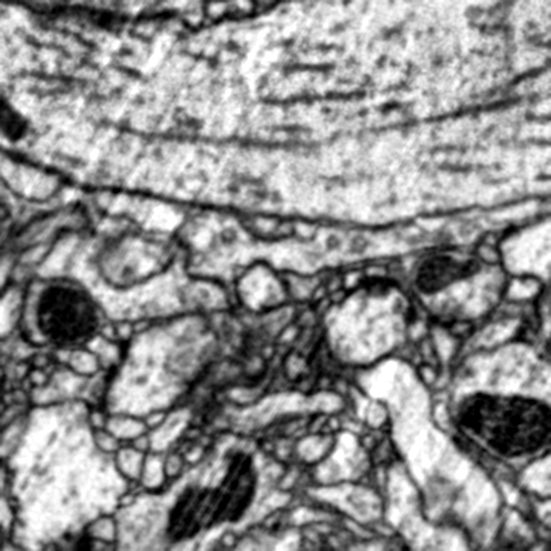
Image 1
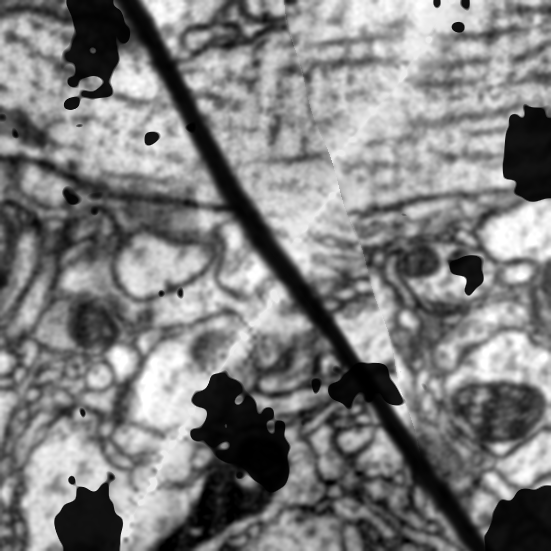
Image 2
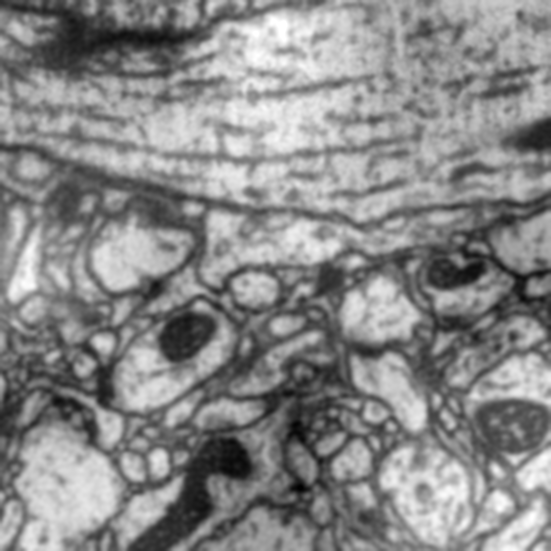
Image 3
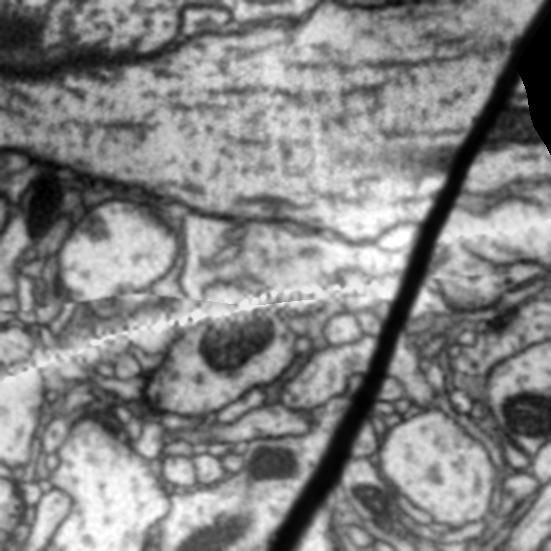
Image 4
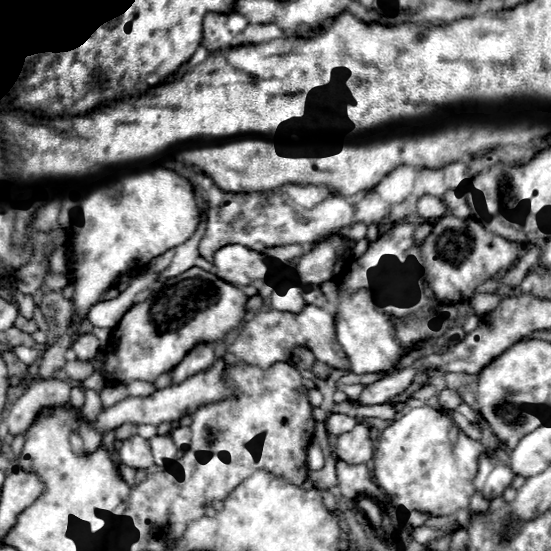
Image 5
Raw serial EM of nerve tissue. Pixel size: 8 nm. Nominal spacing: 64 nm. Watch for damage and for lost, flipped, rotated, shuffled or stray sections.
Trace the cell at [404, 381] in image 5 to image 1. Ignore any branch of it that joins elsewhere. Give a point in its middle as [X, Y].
[376, 417]

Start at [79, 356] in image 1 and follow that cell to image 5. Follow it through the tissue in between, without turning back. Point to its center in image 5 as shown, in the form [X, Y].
[86, 347]

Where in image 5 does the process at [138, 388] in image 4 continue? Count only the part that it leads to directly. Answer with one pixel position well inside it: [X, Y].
[79, 371]

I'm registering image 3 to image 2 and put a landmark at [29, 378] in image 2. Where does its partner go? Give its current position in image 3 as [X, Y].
[15, 364]

